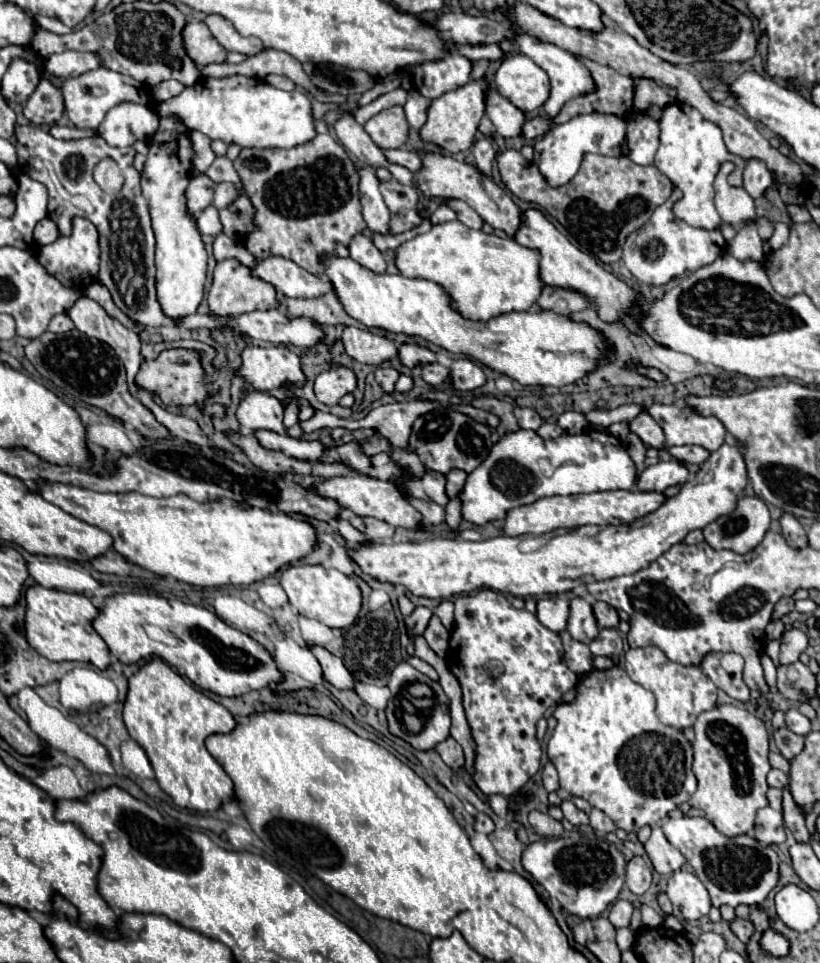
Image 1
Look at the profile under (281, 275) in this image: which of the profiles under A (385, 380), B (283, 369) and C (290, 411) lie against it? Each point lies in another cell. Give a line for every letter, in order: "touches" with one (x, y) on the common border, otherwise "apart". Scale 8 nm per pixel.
A: apart
B: apart
C: apart

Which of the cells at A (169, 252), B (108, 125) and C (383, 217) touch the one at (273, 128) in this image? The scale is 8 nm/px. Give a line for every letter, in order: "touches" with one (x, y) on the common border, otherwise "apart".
A: touches (179, 118)
B: touches (156, 111)
C: apart

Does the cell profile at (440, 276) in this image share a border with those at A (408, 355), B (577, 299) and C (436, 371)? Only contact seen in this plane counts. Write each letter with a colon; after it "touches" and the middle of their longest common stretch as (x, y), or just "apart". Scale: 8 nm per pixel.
A: apart
B: touches (539, 295)
C: apart

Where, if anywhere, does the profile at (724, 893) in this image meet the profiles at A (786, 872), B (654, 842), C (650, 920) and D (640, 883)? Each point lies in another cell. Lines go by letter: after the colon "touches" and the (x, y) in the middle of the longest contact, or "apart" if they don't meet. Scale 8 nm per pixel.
A: touches (778, 870)
B: touches (674, 846)
C: apart
D: apart

